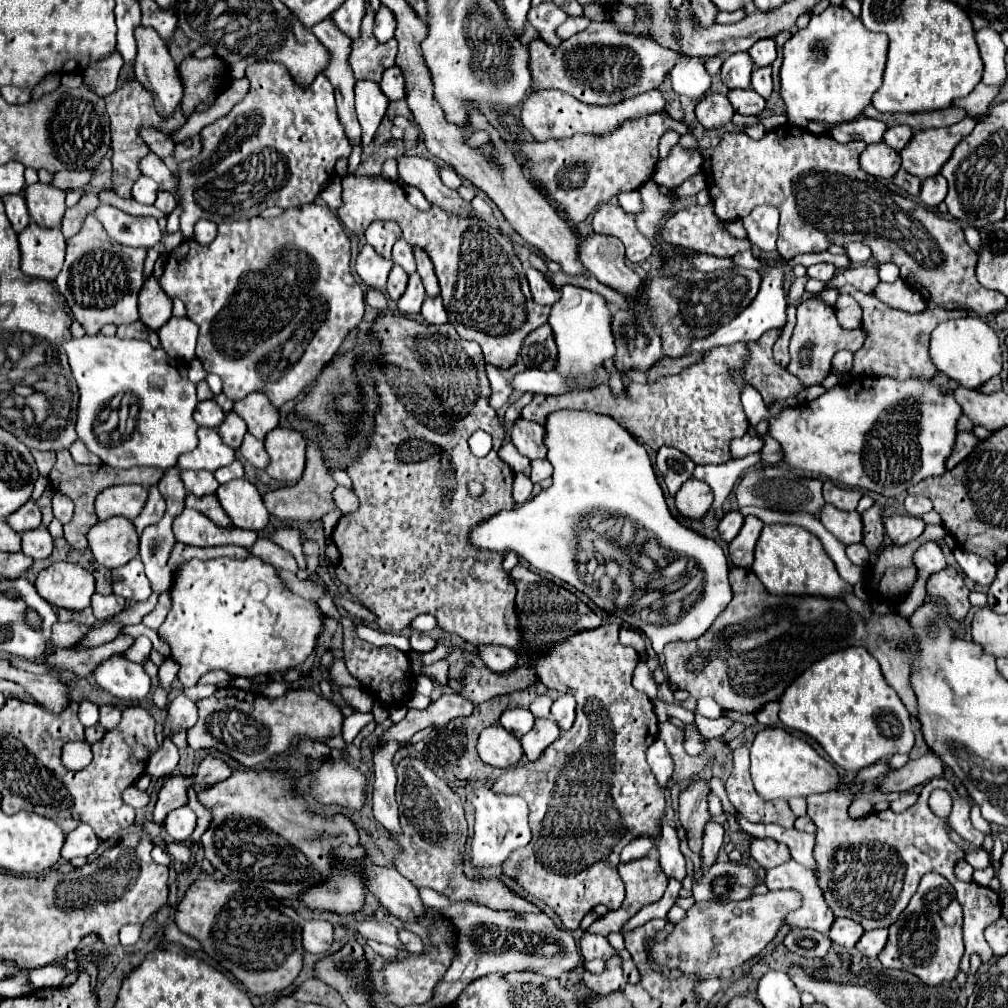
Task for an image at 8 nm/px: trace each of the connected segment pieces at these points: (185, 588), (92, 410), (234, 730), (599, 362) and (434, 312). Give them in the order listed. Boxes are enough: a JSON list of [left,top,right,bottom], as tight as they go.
[[157,557,323,687],[63,335,199,469],[187,687,343,767],[549,285,617,381],[421,297,447,325]]

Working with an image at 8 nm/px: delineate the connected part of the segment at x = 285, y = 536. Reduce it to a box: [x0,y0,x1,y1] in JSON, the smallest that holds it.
[271,527,305,569]

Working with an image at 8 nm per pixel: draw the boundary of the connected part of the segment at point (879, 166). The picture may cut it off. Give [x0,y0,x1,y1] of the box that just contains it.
[859,143,901,179]

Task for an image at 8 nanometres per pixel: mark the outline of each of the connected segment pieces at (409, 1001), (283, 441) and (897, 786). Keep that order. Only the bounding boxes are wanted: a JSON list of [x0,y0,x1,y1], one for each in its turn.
[[385,925,455,1007],[265,427,305,483],[879,751,945,791]]

